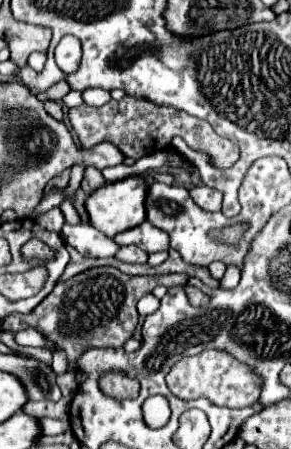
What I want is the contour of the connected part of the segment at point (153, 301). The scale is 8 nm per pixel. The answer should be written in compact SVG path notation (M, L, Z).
M148 294L141 298L137 303L137 310L140 315L148 316L154 313L160 306L160 300L153 294Z

